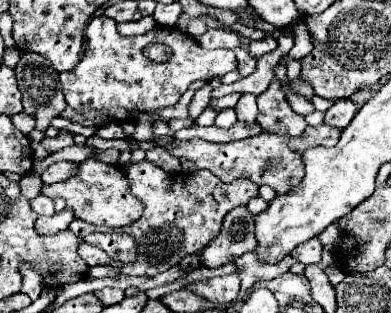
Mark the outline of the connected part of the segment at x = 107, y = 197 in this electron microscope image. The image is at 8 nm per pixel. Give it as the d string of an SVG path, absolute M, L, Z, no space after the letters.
M86 159L78 167L78 173L62 183L42 185L42 195L50 197L50 199L62 197L66 201L66 207L70 207L78 219L84 219L94 225L124 227L124 225L138 221L138 217L142 217L142 205L136 197L130 195L128 181L124 177L122 167L102 163L96 159Z

